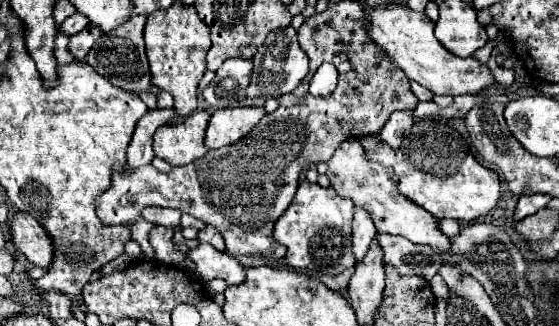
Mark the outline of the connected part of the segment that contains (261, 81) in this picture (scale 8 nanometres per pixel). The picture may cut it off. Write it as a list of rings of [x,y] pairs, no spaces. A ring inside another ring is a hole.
[[[291,26],[271,30],[263,42],[263,46],[253,56],[253,78],[247,90],[249,98],[279,98],[293,88],[307,76],[309,60],[307,54],[301,50],[297,42],[297,32]]]

